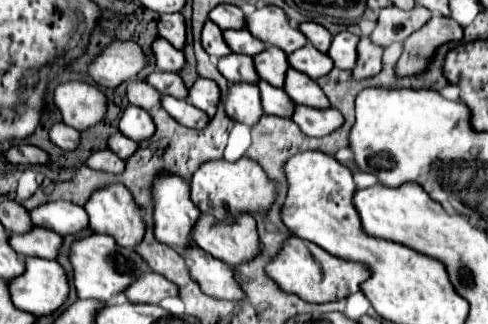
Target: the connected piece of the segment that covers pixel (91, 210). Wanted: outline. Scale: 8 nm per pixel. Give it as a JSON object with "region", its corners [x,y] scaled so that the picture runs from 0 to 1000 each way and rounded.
{"region":[[[248,565],[195,583],[174,651],[182,664],[182,707],[227,725],[248,762],[277,762],[293,738],[297,688],[268,596]]]}

